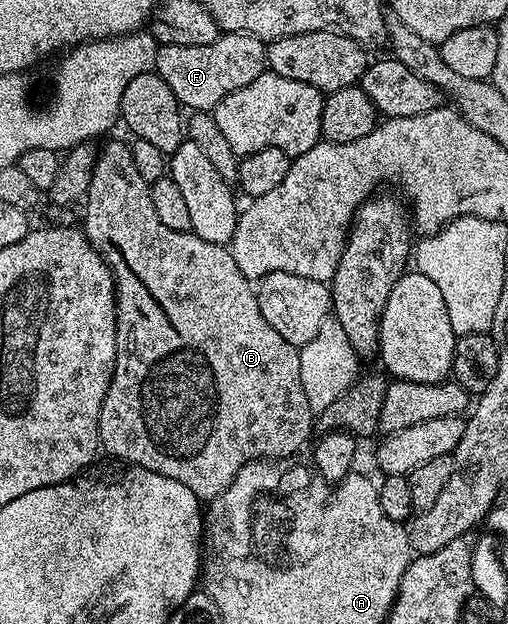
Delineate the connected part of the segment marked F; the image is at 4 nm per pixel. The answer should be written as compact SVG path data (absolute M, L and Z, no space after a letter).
M220 33L213 44L193 44L192 46L159 46L155 57L154 73L169 84L169 92L178 100L180 107L191 112L214 111L225 96L253 84L257 76L265 72L267 47L264 39L248 34Z

